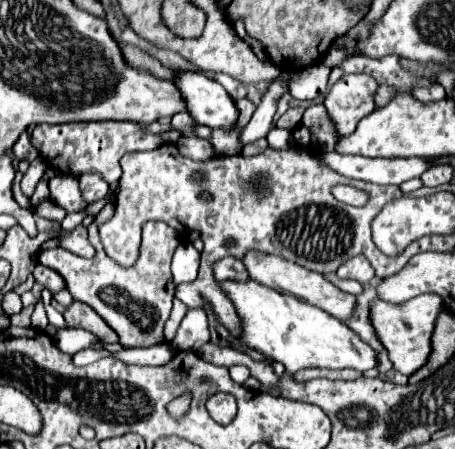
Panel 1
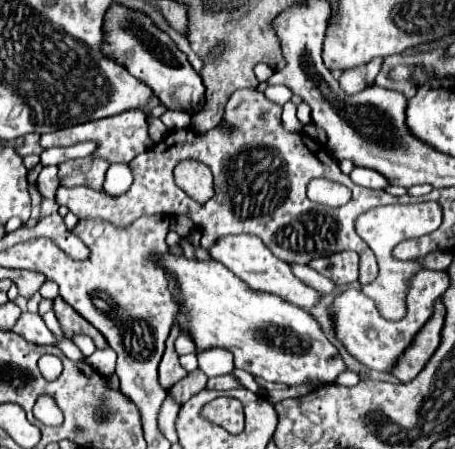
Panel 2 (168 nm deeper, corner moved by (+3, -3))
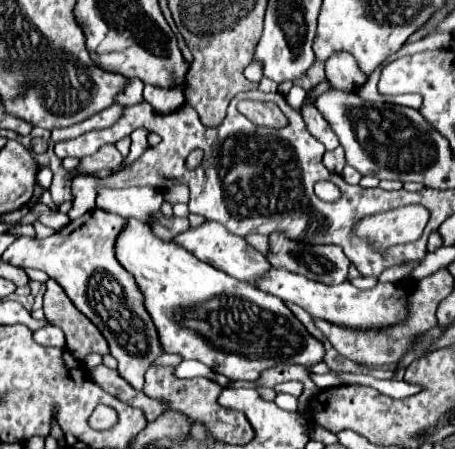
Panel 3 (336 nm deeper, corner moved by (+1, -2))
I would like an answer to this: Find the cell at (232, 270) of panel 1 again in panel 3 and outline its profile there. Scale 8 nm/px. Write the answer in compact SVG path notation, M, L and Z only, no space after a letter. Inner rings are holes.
M157 212L155 222L149 222L149 226L161 240L173 240L177 234L181 234L181 232L185 232L189 228L189 220L179 218L179 216L165 218L161 212Z

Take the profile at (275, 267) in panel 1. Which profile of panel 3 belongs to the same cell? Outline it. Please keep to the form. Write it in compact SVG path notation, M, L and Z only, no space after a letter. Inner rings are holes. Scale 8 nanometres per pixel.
M203 222L197 228L189 228L183 234L177 234L173 238L173 242L183 246L183 248L187 248L199 260L215 266L217 270L225 270L229 276L233 276L237 280L243 280L243 282L253 282L255 278L261 278L271 268L269 262L265 260L265 256L259 250L249 246L245 242L245 238L229 234L225 230L225 226L219 224L219 222Z

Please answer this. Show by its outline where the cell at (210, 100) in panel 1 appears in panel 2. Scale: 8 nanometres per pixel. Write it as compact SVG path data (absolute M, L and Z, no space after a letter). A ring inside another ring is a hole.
M113 3L113 7L107 9L105 13L103 31L105 31L105 45L103 45L105 55L111 55L119 63L125 63L129 73L145 81L167 109L179 109L187 111L189 115L195 115L203 107L205 85L201 77L195 73L185 53L181 53L173 45L169 35L159 31L149 17Z

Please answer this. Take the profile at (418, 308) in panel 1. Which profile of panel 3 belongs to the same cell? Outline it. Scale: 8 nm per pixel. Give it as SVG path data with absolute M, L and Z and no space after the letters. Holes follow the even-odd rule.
M269 270L263 278L253 282L259 290L273 294L281 298L283 302L293 302L305 308L313 318L321 318L339 326L347 328L385 328L395 322L401 322L407 314L405 302L407 302L407 288L401 282L395 284L377 284L371 290L359 290L349 282L343 282L339 286L327 286L321 282L313 282L309 278L303 278L301 274L293 274L289 270Z

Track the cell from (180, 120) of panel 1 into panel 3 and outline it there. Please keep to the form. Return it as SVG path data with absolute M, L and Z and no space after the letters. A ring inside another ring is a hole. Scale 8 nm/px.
M129 78L125 88L115 96L115 104L119 106L131 106L135 102L141 102L143 100L143 82L139 82L139 78Z

